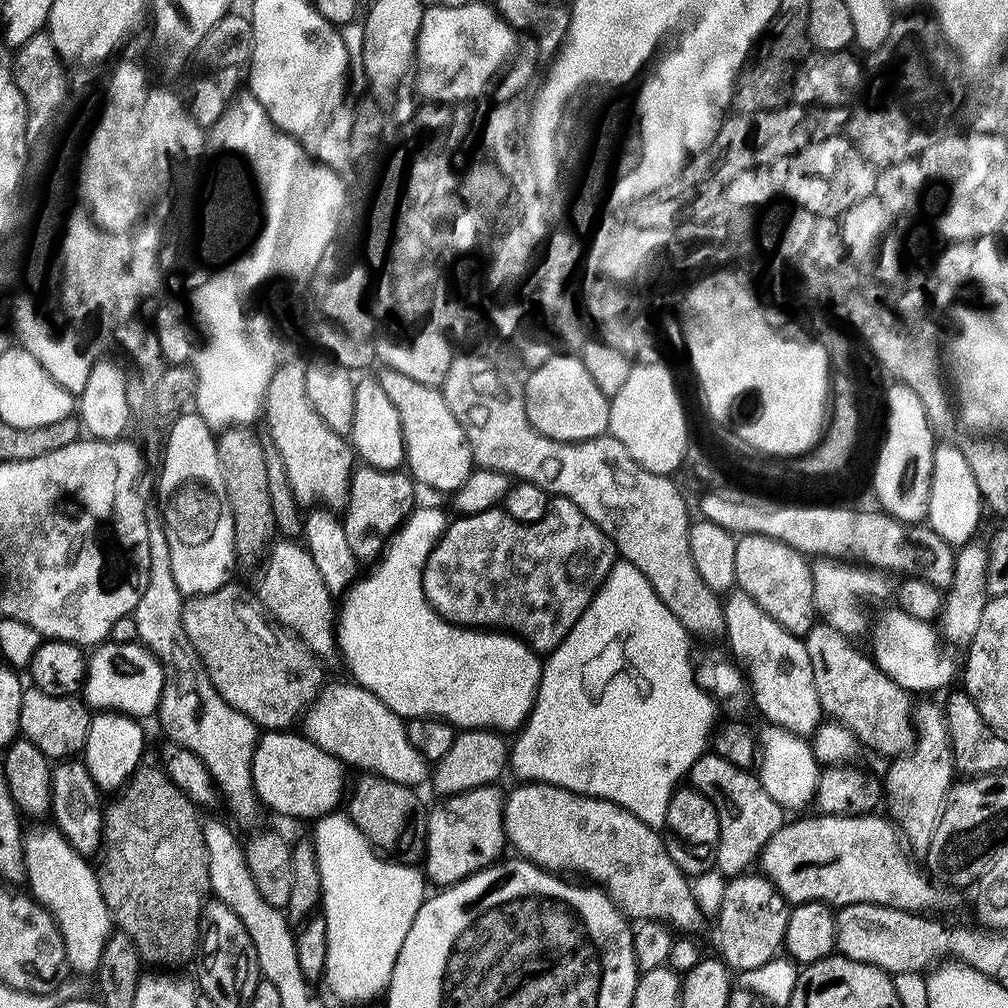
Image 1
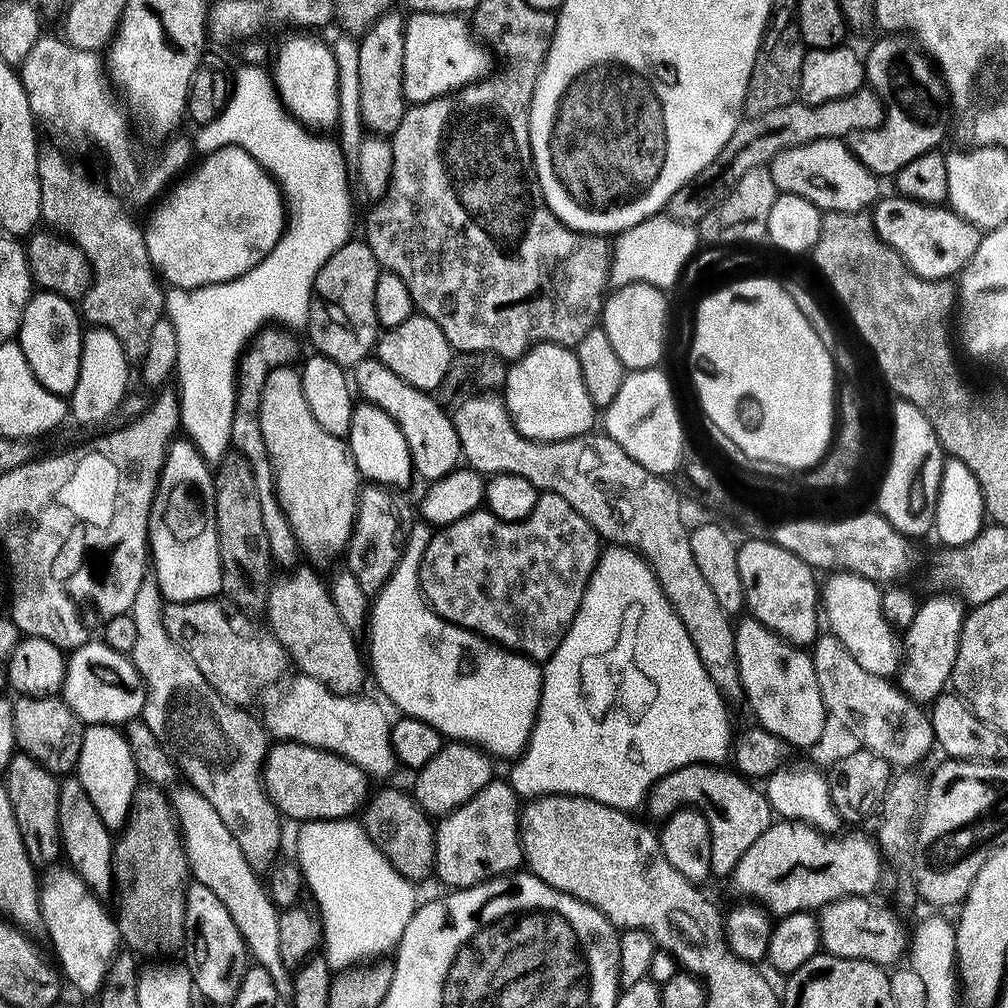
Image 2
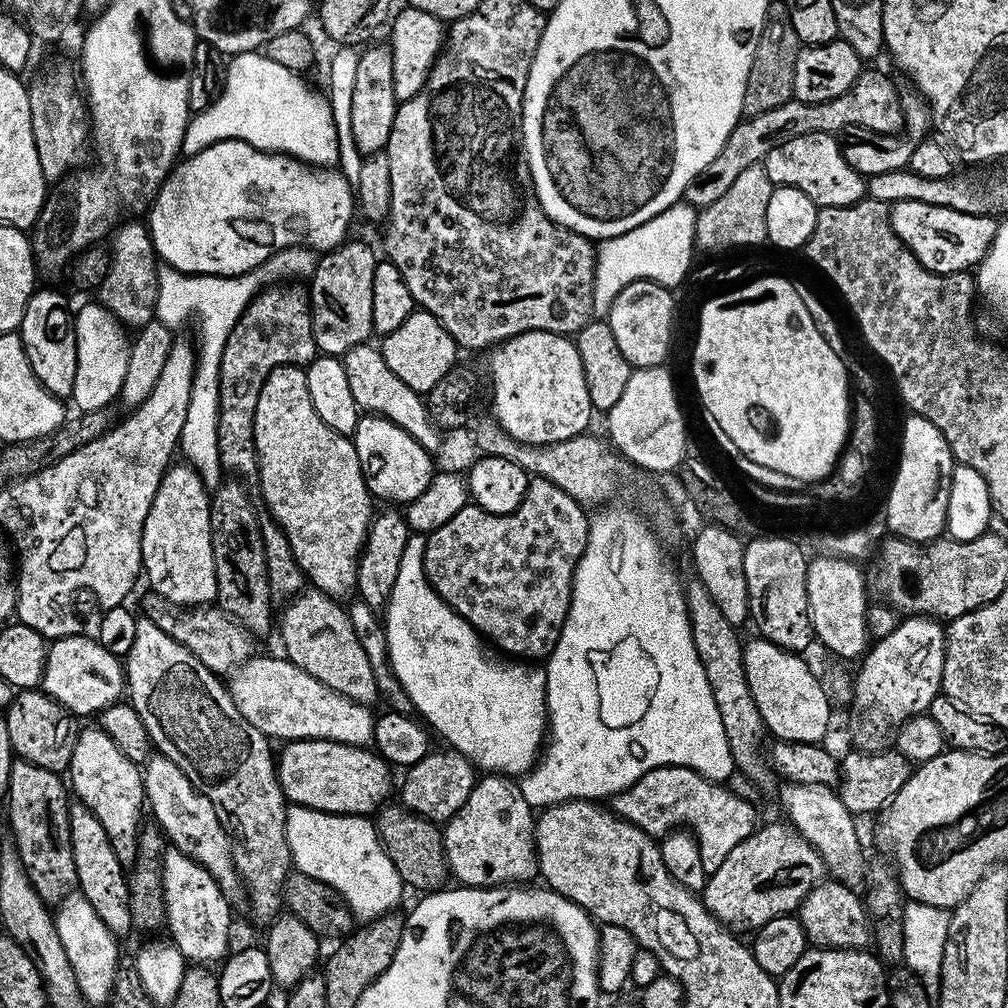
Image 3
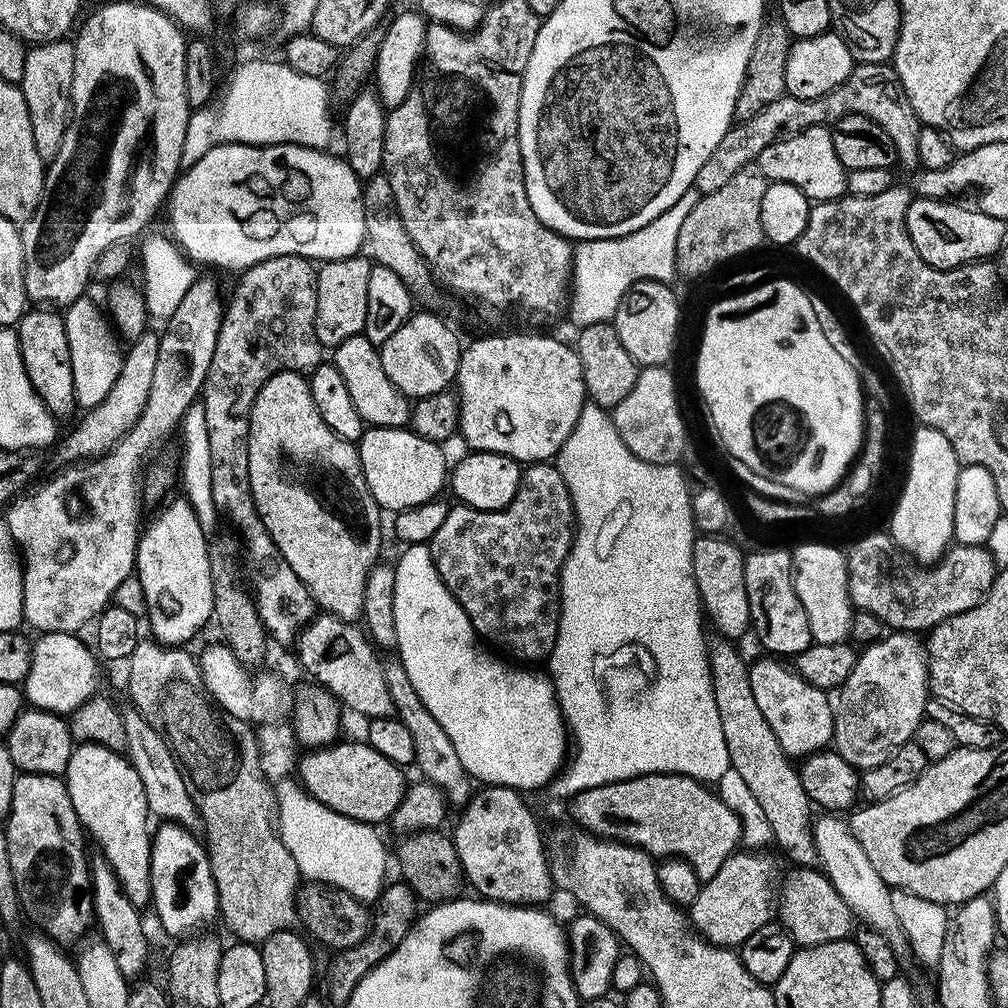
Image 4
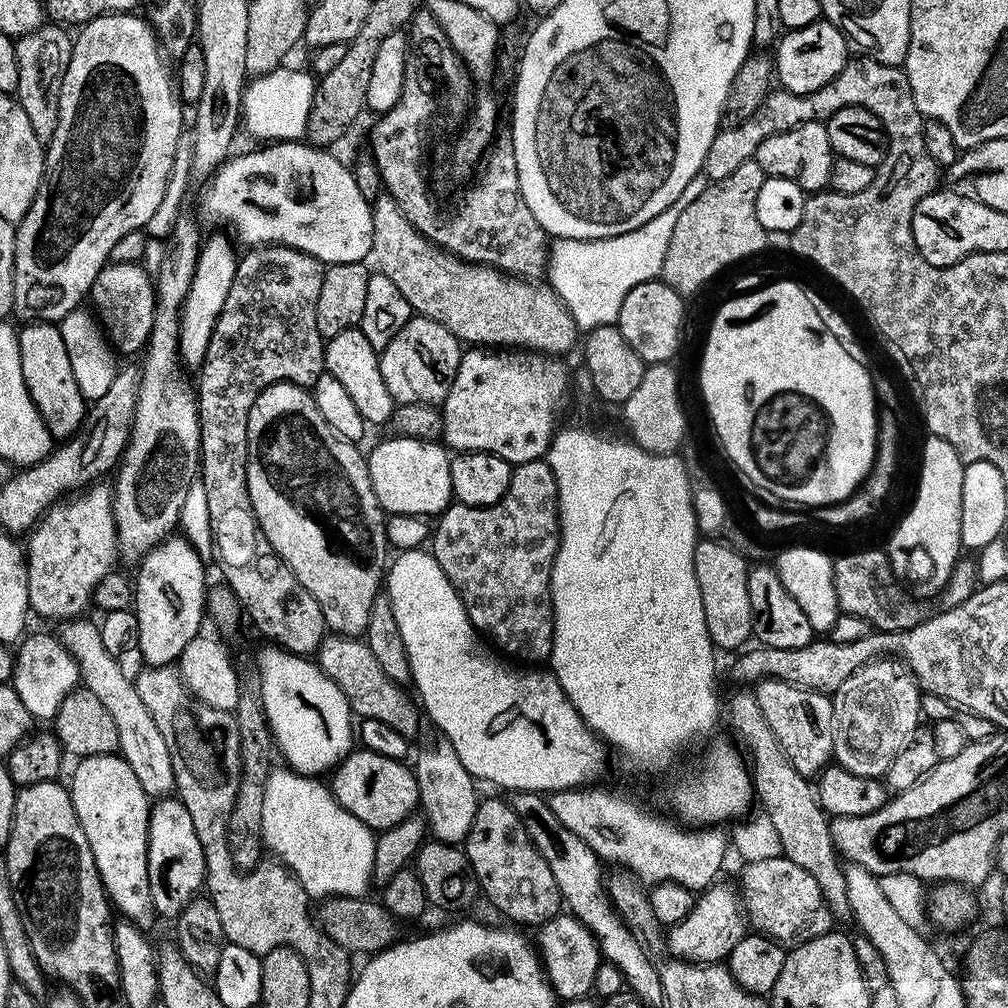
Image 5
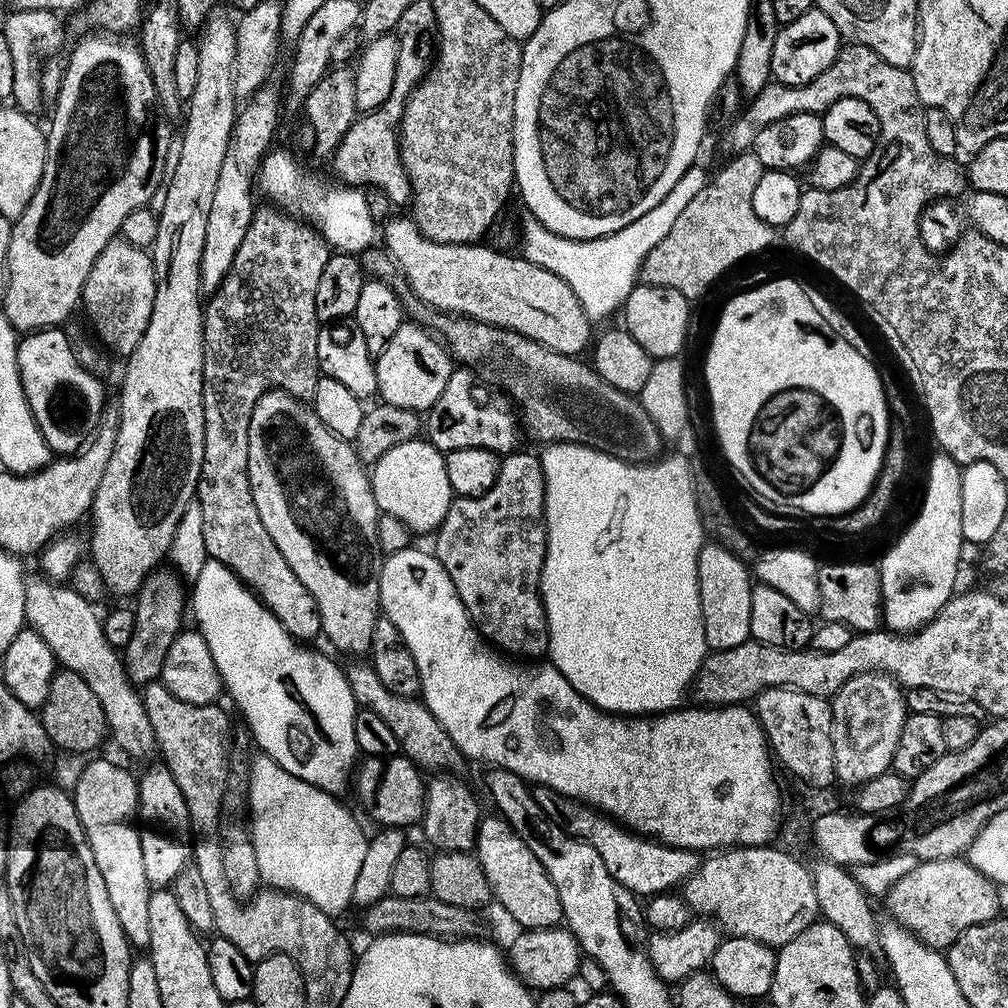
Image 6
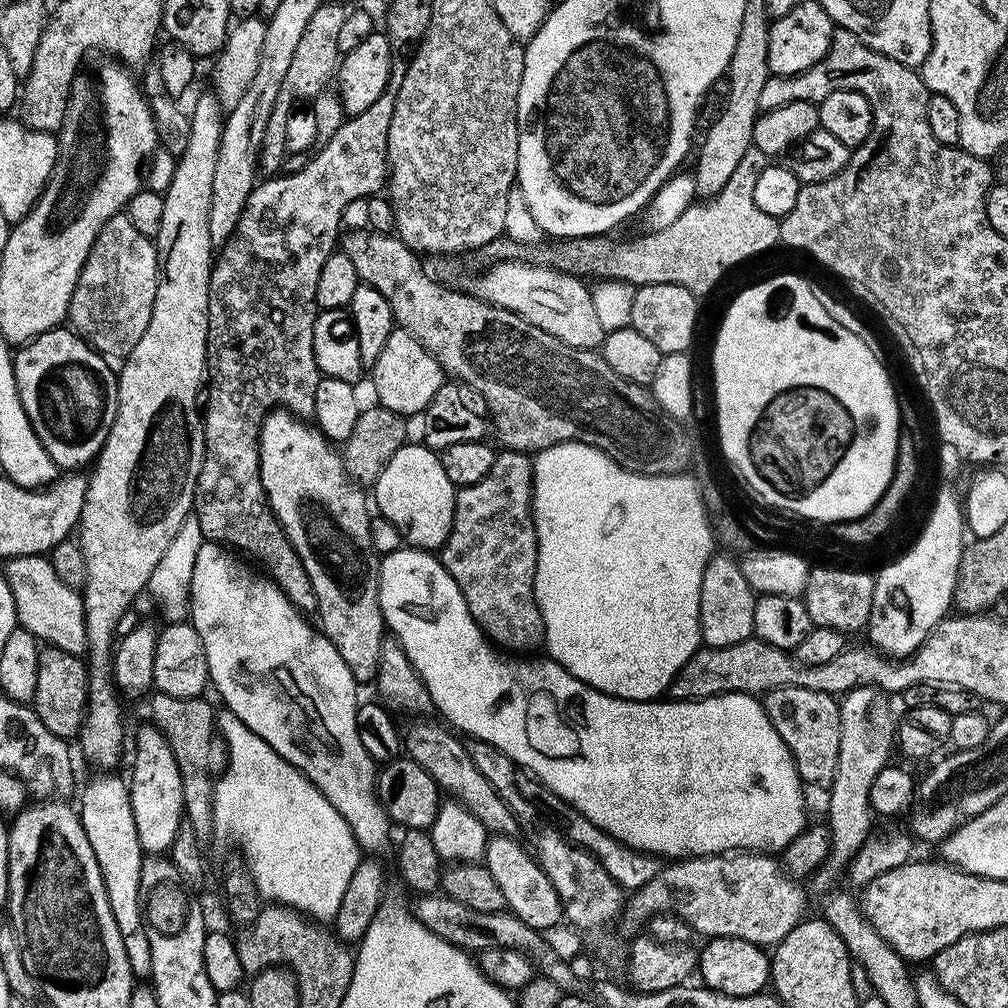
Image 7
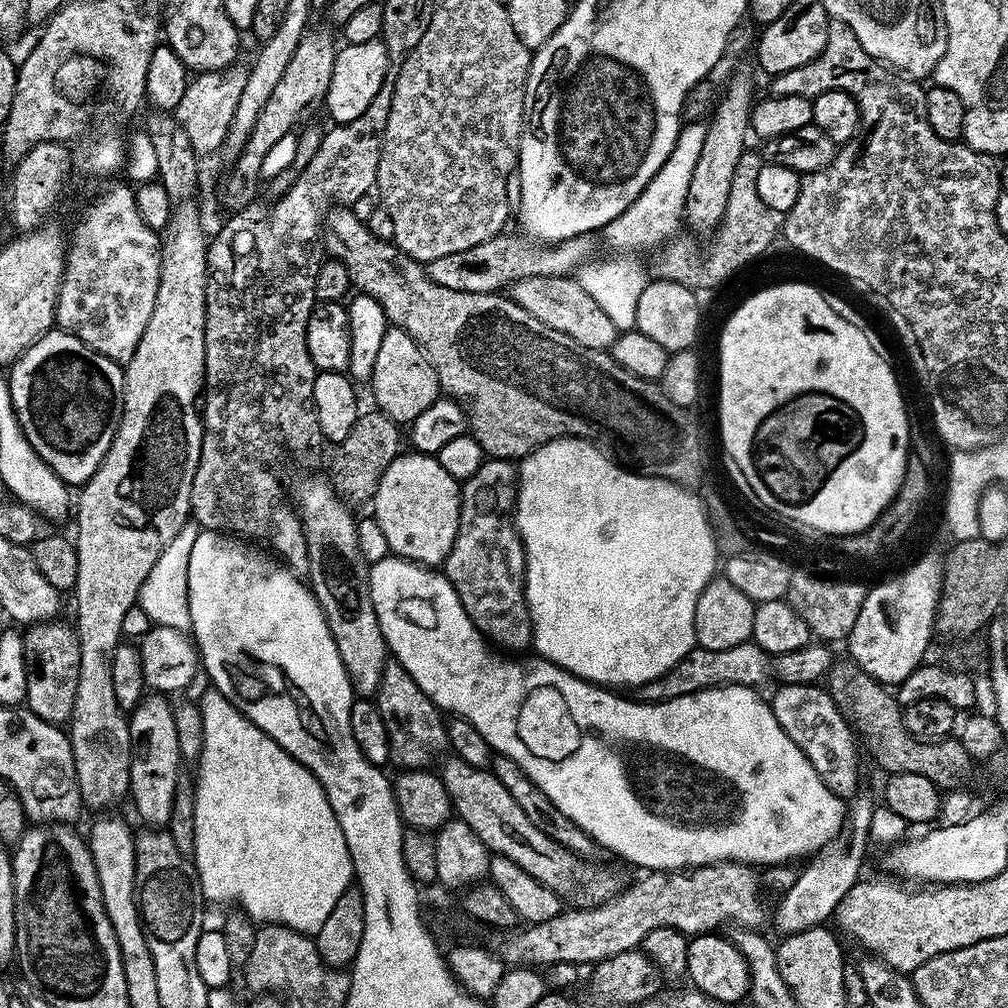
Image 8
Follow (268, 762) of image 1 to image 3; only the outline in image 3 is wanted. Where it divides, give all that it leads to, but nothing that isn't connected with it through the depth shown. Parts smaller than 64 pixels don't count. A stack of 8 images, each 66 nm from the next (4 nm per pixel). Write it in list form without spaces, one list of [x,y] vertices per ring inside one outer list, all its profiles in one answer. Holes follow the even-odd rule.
[[[290,740],[279,749],[275,761],[276,777],[289,805],[298,808],[313,808],[319,812],[333,812],[339,816],[371,817],[377,810],[389,803],[388,795],[393,795],[394,780],[387,760],[367,747],[355,748],[333,740]]]

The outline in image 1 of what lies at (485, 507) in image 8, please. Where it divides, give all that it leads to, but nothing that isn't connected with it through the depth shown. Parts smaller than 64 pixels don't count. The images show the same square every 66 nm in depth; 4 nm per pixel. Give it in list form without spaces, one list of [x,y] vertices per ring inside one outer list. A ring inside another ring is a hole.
[[[551,497],[545,514],[532,524],[515,520],[514,517],[509,516],[506,511],[499,507],[487,508],[485,512],[475,512],[473,516],[460,514],[455,518],[457,520],[453,524],[451,521],[445,527],[444,533],[440,535],[436,545],[430,550],[430,554],[426,558],[426,566],[422,576],[425,598],[431,604],[432,609],[444,620],[449,620],[451,624],[459,624],[465,628],[477,630],[503,630],[513,636],[519,636],[537,654],[553,652],[566,638],[566,634],[570,634],[570,630],[574,630],[574,622],[578,622],[578,618],[582,618],[586,606],[590,606],[590,602],[596,597],[597,590],[604,584],[608,571],[618,562],[616,545],[601,528],[594,526],[594,522],[590,522],[590,518],[578,506],[574,506],[574,502],[570,502],[570,498]]]

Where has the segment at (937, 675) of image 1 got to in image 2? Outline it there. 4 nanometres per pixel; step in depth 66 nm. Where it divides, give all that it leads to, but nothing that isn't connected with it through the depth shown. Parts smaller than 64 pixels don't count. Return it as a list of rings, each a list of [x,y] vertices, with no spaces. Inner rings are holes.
[[[833,571],[819,589],[822,620],[827,631],[842,642],[842,646],[855,658],[858,666],[876,676],[891,677],[899,669],[902,648],[895,636],[893,625],[883,616],[882,588],[877,581],[867,580],[853,572]]]

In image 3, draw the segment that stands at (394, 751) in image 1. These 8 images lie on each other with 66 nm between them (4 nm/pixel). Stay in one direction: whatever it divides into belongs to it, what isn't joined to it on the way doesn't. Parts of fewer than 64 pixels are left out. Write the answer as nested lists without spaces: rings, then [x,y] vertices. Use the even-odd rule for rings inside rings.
[[[253,655],[227,677],[228,695],[232,697],[234,706],[238,706],[238,710],[246,718],[246,722],[250,722],[250,726],[262,730],[264,736],[273,741],[280,740],[279,742],[333,740],[355,748],[362,748],[373,743],[372,735],[375,732],[376,716],[369,705],[359,704],[330,690],[330,686],[326,686],[322,682],[318,682],[318,678],[306,674],[306,670],[302,670],[294,661],[277,656]]]

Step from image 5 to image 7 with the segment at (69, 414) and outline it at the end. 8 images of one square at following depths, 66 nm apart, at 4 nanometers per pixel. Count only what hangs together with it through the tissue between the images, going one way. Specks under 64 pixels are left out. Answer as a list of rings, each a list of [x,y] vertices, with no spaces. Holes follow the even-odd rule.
[[[64,326],[43,332],[41,336],[29,340],[15,353],[12,369],[16,375],[22,410],[26,410],[26,418],[30,418],[34,434],[38,434],[38,442],[42,442],[46,454],[50,454],[57,469],[84,470],[84,467],[87,469],[104,449],[104,443],[116,417],[116,403],[120,400],[118,376],[114,368],[112,372],[108,364],[111,363],[87,340],[81,340],[75,331]]]

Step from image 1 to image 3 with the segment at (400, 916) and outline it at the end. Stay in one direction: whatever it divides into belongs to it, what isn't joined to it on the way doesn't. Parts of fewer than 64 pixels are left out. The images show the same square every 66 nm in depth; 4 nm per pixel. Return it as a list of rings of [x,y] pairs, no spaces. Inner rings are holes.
[[[292,806],[289,807],[286,818],[286,842],[290,846],[295,871],[310,878],[318,878],[330,885],[347,904],[357,921],[369,922],[385,916],[397,907],[400,895],[406,892],[406,885],[401,880],[398,870],[394,870],[394,862],[390,862],[390,858],[384,853],[375,823],[367,816],[339,816],[333,812]]]

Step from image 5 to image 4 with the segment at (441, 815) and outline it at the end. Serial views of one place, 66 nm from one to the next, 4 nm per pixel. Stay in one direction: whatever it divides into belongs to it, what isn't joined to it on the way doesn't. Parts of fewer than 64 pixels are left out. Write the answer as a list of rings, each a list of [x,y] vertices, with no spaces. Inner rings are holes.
[[[381,659],[380,665],[386,674],[386,688],[390,690],[392,706],[395,719],[400,720],[410,730],[410,736],[416,743],[415,767],[420,767],[420,776],[430,781],[434,786],[443,790],[449,805],[463,806],[472,799],[474,795],[474,781],[462,766],[462,761],[458,759],[458,754],[454,751],[454,742],[446,738],[446,730],[438,726],[438,718],[426,710],[426,702],[418,698],[418,690],[414,690],[414,682],[410,682],[410,674],[400,665],[399,659]]]

